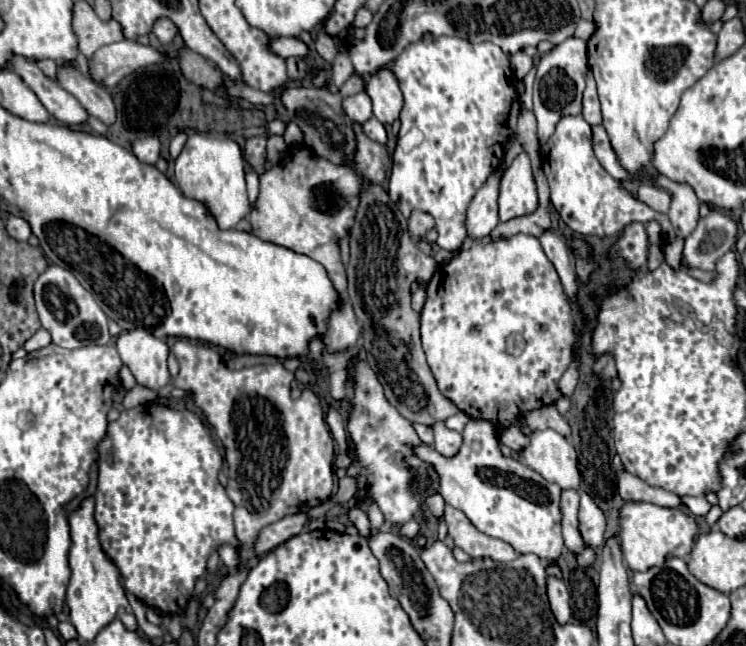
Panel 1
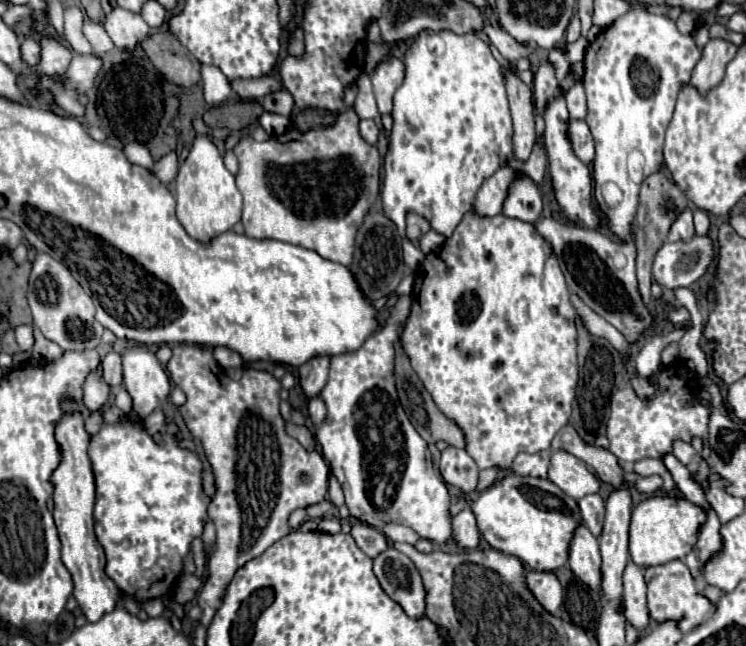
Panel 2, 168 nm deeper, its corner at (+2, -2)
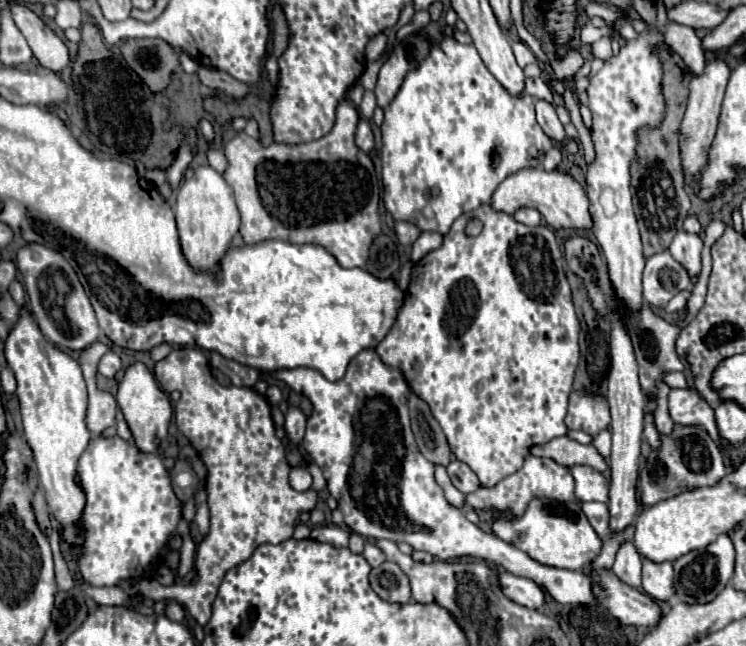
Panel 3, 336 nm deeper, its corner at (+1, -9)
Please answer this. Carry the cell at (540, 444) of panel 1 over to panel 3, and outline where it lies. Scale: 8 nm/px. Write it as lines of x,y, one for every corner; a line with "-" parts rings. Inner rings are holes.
572,467
578,501
608,501
608,479
592,467

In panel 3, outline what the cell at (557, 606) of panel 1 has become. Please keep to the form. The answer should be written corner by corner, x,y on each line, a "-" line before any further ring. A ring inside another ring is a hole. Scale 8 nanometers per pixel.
506,571
498,573
498,581
500,581
502,593
514,603
530,607
530,609
540,609
544,605
544,591
534,581
506,573

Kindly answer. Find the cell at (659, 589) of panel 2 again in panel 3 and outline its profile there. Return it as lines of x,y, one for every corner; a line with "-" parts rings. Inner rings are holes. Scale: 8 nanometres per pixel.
642,559
642,589
658,599
658,601
668,601
674,595
672,589
672,563
670,561
662,561
662,563
654,563
650,559

